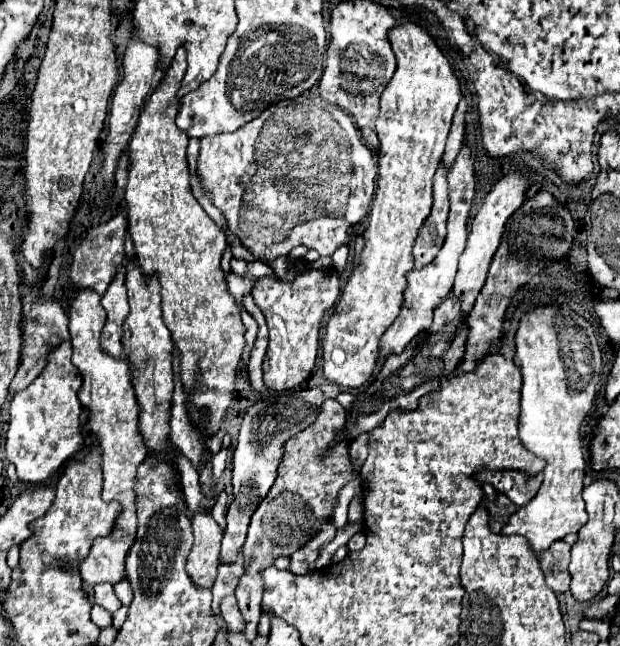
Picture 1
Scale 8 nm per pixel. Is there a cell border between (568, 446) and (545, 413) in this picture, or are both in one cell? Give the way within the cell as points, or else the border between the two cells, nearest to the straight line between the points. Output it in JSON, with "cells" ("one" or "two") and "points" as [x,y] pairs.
{"cells":"one","points":[[555,429]]}

